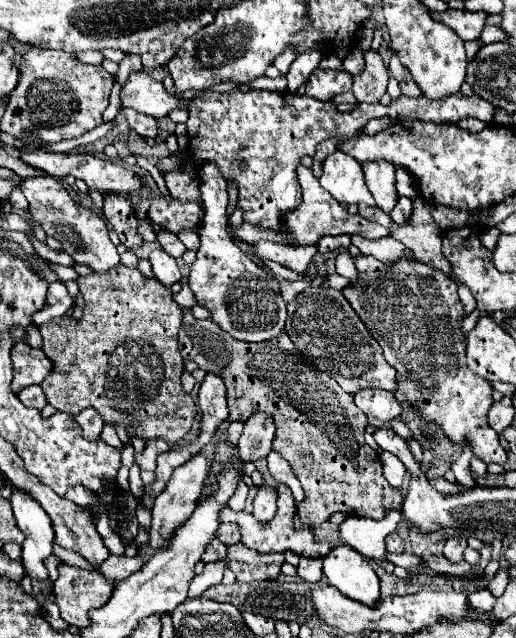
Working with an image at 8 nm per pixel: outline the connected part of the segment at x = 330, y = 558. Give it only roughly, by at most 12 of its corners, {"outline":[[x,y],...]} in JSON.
{"outline":[[350,546],[324,556],[328,584],[374,606],[378,576]]}

